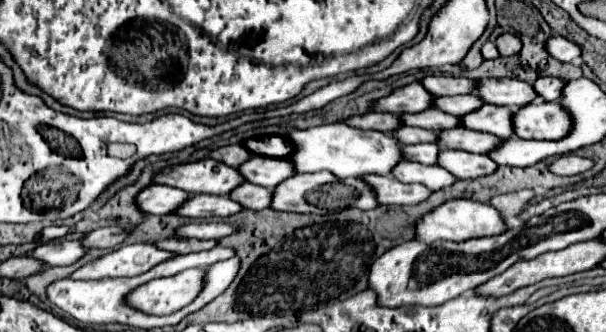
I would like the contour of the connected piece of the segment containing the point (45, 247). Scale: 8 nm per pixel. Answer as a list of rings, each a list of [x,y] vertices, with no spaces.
[[[62,239],[62,241],[48,241],[40,243],[36,249],[28,253],[46,265],[70,265],[84,255],[84,247],[78,239]]]

